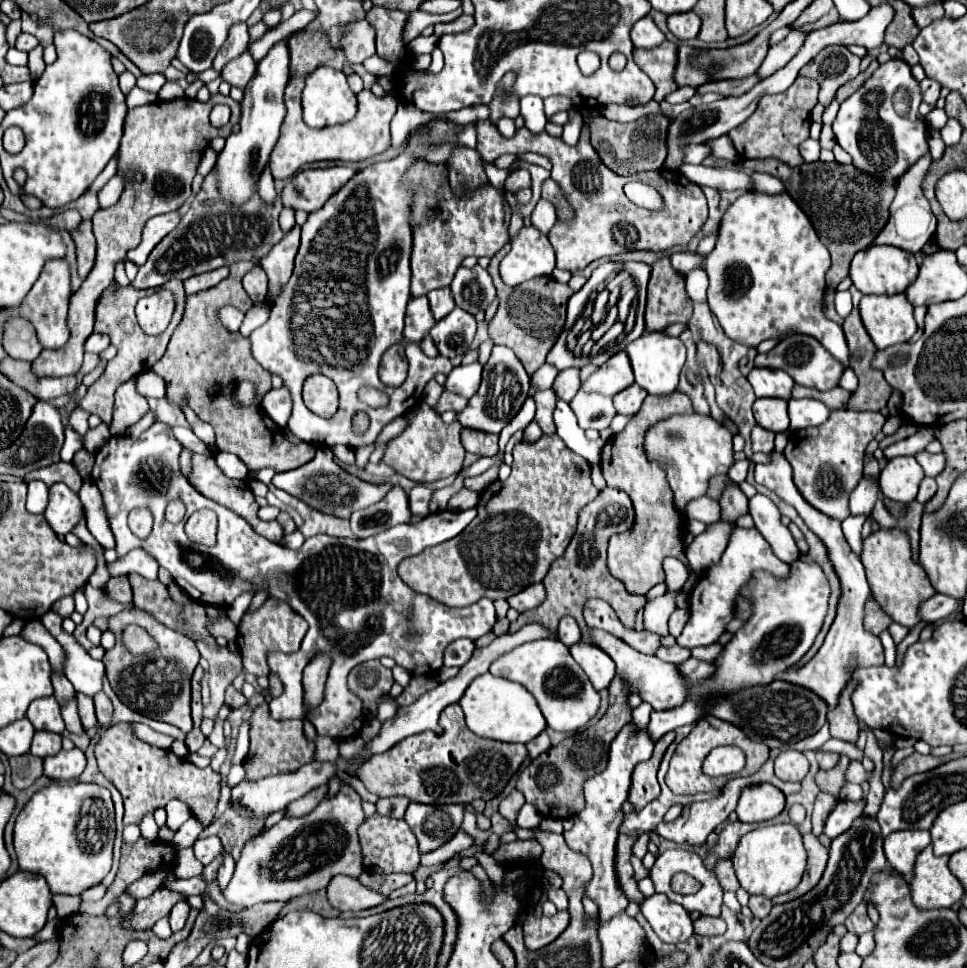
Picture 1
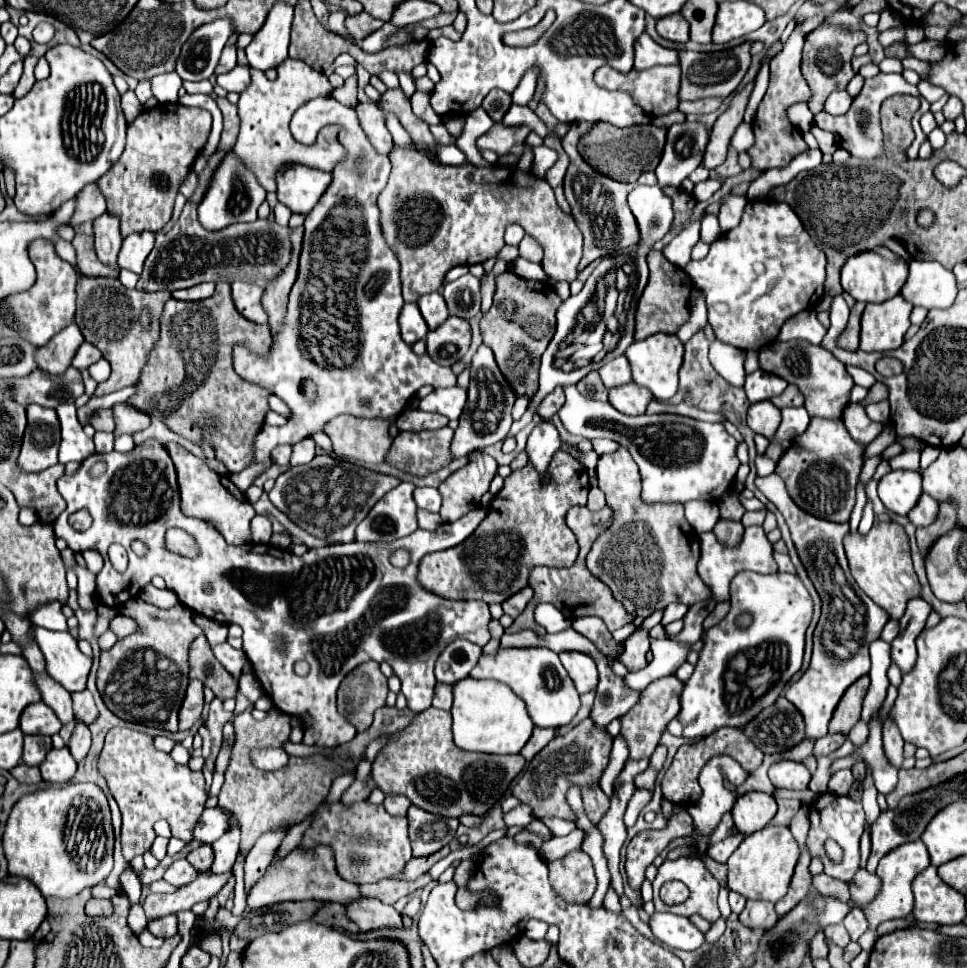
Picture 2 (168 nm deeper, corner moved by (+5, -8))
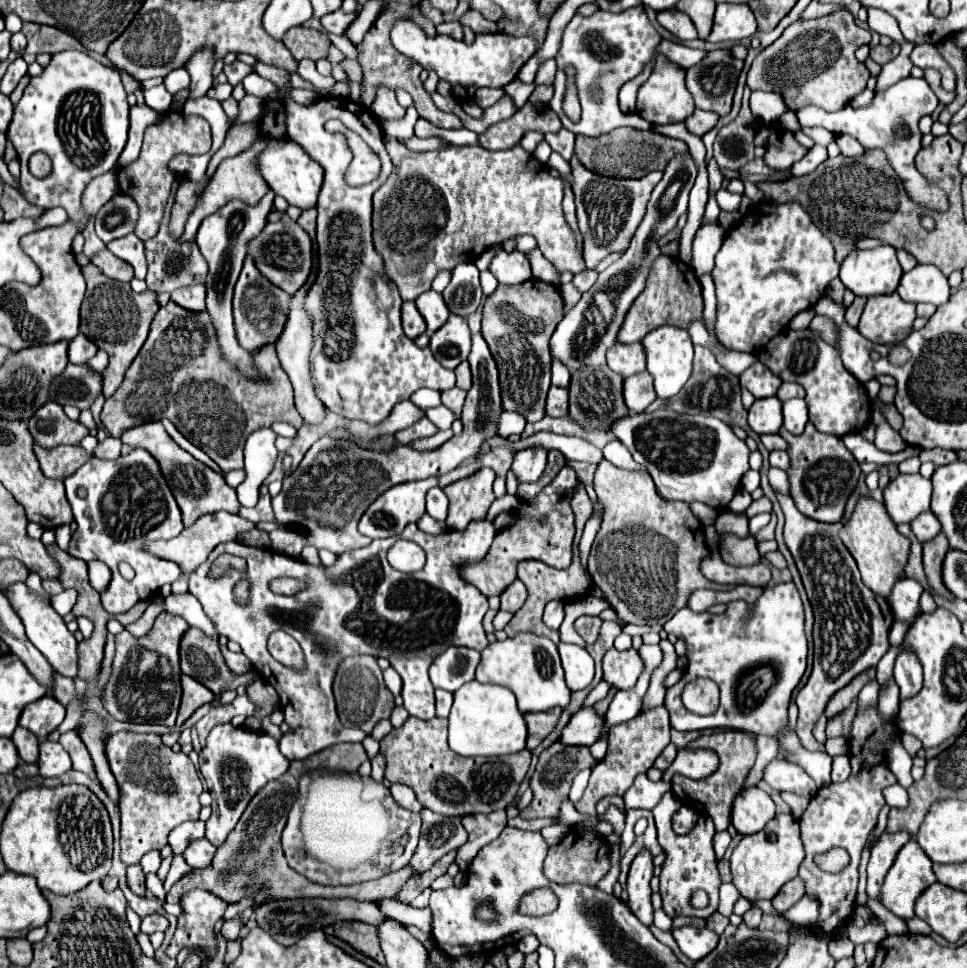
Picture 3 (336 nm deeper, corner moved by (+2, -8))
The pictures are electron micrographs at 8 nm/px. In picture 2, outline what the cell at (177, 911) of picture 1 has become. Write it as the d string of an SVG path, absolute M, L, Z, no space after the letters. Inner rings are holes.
M167 915L167 917L161 917L161 919L155 919L155 921L149 921L149 931L157 937L173 937L177 935L177 917L175 915Z

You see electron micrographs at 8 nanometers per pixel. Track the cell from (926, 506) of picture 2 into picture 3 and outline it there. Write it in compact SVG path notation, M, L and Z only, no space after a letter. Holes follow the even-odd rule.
M932 511L922 513L922 515L916 517L910 525L912 525L912 531L914 531L914 535L916 535L916 539L918 539L920 543L930 541L932 537L936 537L936 533L940 533L940 521L934 517Z

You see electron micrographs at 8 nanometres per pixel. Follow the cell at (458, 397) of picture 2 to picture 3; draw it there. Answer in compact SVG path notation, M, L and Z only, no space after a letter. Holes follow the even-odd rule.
M444 405L434 407L434 409L428 409L428 411L426 411L426 417L428 417L436 427L438 427L438 431L450 429L452 421L456 419L456 417L454 417L454 413L452 413L448 407L444 407Z

